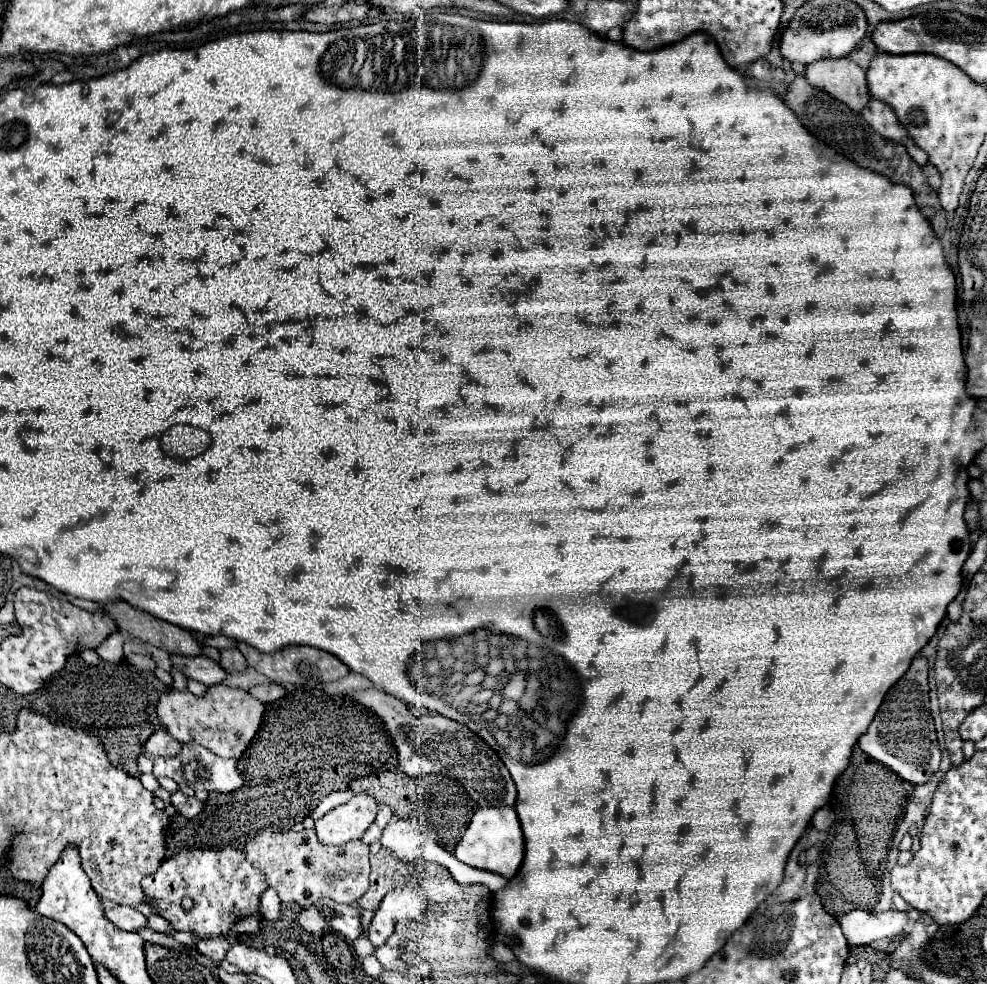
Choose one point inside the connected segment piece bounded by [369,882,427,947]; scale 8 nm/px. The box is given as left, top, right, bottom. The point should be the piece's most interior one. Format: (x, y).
(391, 909)

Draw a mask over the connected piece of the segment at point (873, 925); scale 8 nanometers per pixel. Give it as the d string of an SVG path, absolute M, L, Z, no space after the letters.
M855 909L855 911L849 911L841 917L841 929L849 941L849 945L869 945L871 941L875 939L881 939L881 937L895 937L895 935L901 935L905 931L905 923L909 921L907 917L907 911L885 911L885 913L867 913L867 911L861 911L861 909Z

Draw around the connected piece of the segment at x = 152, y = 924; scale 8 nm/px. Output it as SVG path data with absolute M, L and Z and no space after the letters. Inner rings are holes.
M157 913L149 915L149 929L161 931L161 933L167 933L167 935L175 933L175 929L171 927L171 923L167 923L167 919L161 919L161 915L157 915Z

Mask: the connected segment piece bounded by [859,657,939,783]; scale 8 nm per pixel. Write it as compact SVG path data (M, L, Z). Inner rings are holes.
M915 657L911 661L909 671L887 691L867 733L859 737L859 747L869 757L887 765L909 783L925 783L939 769L939 745L933 717L929 713L927 671L929 671L927 659ZM923 715L927 715L927 719L923 719Z

